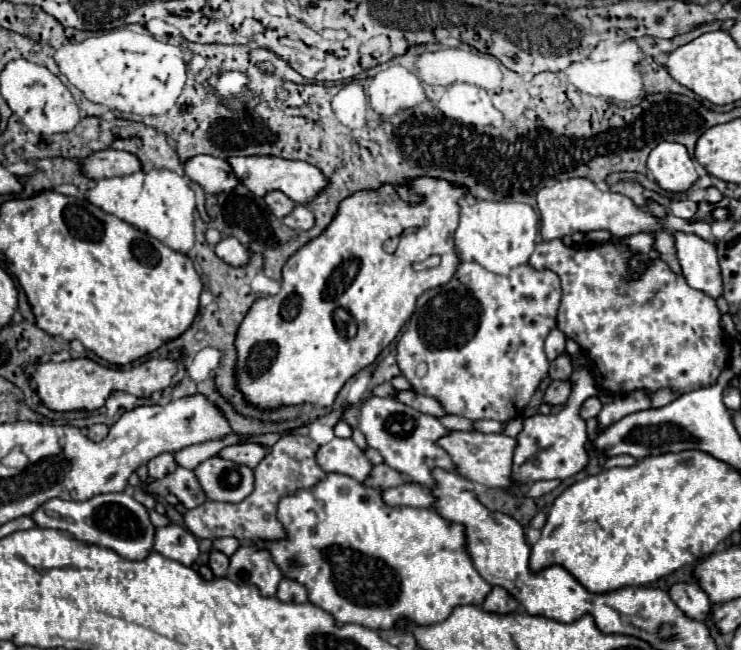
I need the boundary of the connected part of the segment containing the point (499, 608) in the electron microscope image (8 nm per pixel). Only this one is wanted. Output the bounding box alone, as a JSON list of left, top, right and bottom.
[482,586,520,614]

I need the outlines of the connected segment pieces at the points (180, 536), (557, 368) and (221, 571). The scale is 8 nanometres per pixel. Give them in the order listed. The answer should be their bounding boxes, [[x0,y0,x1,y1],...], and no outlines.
[[154,524,198,566],[550,352,572,380],[210,550,228,576]]

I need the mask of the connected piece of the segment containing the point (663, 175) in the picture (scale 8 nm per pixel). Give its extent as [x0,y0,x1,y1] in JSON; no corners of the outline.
[648,142,698,192]

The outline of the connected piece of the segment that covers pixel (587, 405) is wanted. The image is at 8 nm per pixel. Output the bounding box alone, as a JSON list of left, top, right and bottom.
[580,396,602,420]

